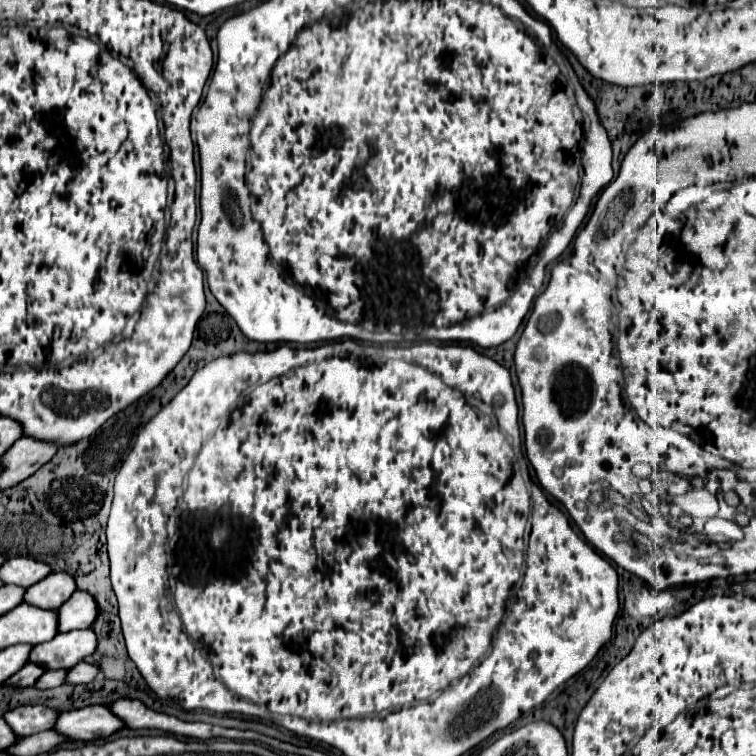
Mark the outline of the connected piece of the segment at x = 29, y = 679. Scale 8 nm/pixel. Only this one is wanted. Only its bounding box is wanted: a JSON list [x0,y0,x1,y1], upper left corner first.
[5,662,45,686]

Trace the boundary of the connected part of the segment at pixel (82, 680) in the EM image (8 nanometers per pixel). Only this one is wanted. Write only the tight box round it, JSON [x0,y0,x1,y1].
[67,662,99,684]

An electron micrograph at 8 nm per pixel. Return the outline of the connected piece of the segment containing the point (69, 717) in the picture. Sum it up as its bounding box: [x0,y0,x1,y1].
[55,706,125,742]

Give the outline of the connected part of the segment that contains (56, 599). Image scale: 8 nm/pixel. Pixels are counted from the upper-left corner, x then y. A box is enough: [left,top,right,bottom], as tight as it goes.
[25,572,77,610]

